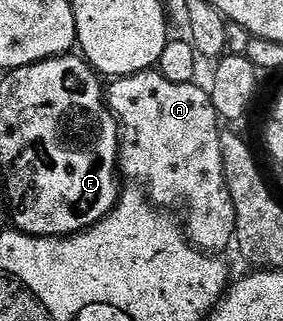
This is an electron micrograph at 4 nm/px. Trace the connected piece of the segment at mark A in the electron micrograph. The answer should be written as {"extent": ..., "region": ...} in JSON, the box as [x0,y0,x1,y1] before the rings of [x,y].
{"extent":[107,68,237,252],"region":[[[154,68],[112,79],[107,86],[107,101],[110,112],[117,117],[117,128],[121,135],[120,173],[124,177],[126,174],[130,183],[142,187],[154,206],[172,208],[174,211],[185,210],[185,236],[198,250],[221,252],[217,250],[225,250],[234,245],[237,217],[231,192],[225,186],[221,147],[223,126],[215,104],[212,103],[210,91],[204,85],[197,85],[196,81],[172,83],[159,69]]]}

